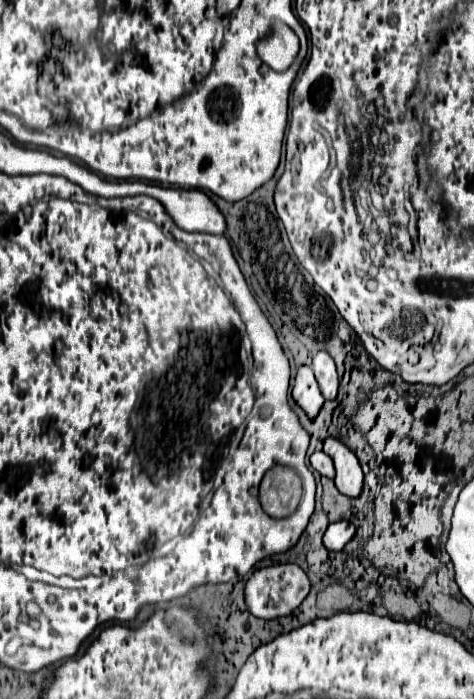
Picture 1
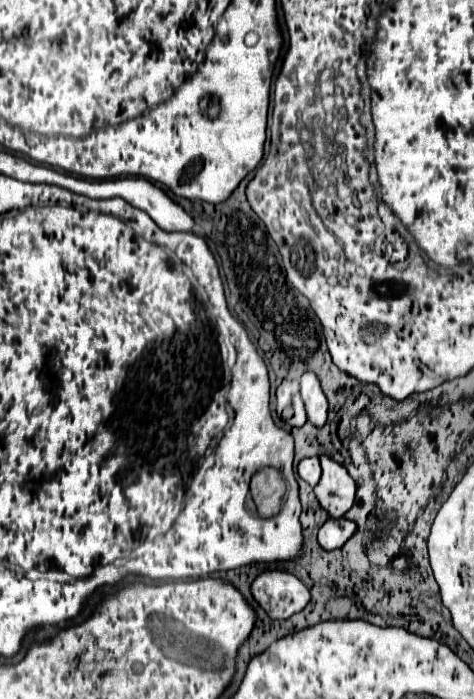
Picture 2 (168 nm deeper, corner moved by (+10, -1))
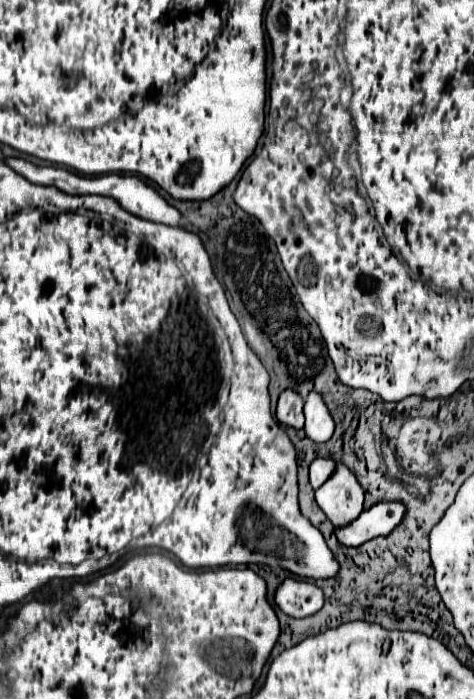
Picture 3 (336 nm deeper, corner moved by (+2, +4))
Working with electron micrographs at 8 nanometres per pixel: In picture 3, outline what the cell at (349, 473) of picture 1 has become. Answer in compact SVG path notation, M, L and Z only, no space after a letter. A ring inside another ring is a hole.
M338 462L336 472L316 490L316 502L334 526L346 526L362 512L364 490L354 472Z

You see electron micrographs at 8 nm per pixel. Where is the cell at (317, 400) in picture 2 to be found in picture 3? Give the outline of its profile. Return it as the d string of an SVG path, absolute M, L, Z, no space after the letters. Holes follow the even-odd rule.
M312 390L306 398L304 404L304 416L306 416L306 436L314 442L326 442L332 432L334 432L334 420L332 414L322 398L322 394L318 394L316 390Z

